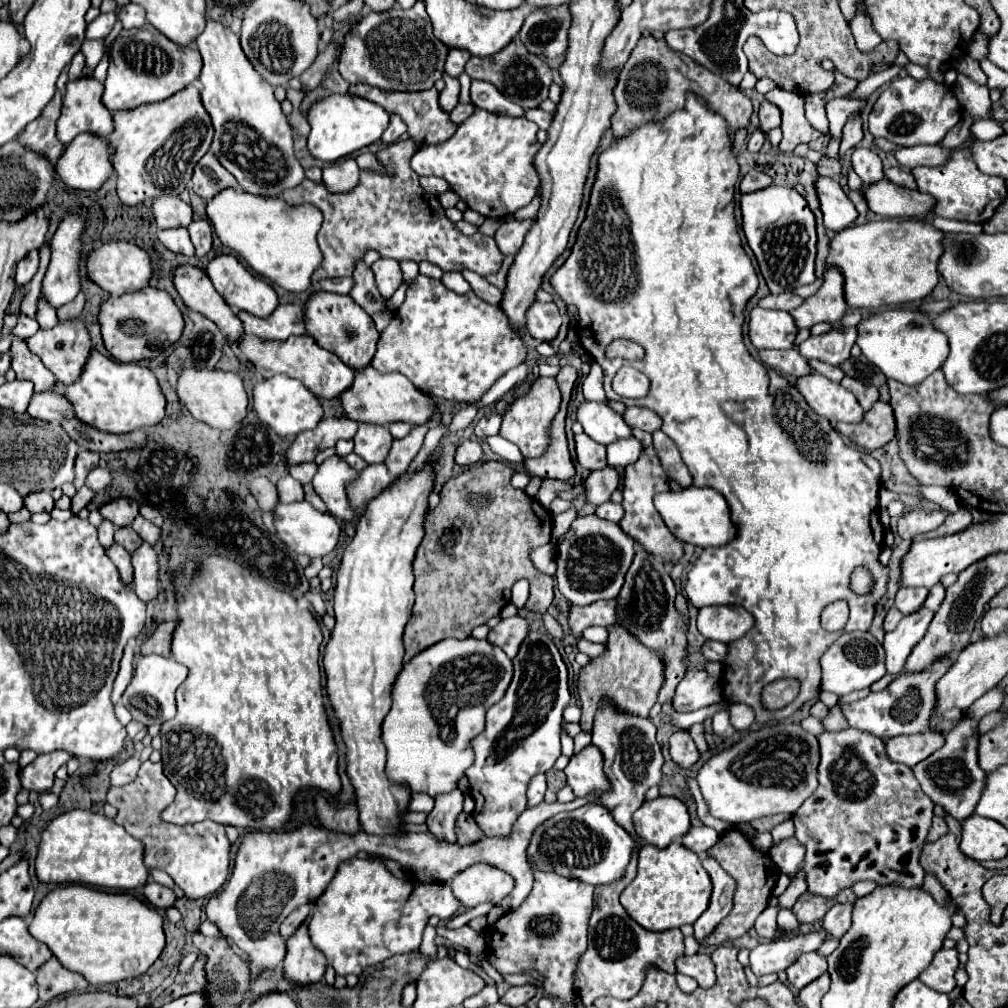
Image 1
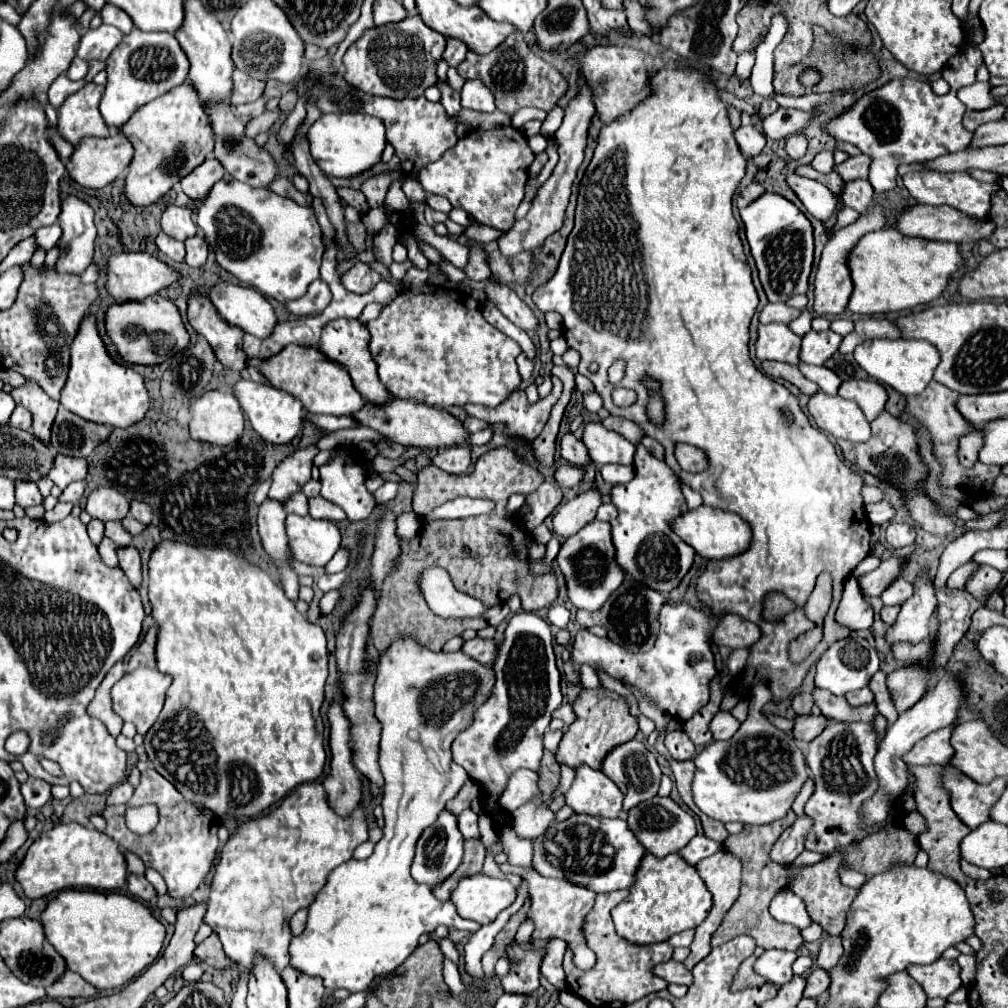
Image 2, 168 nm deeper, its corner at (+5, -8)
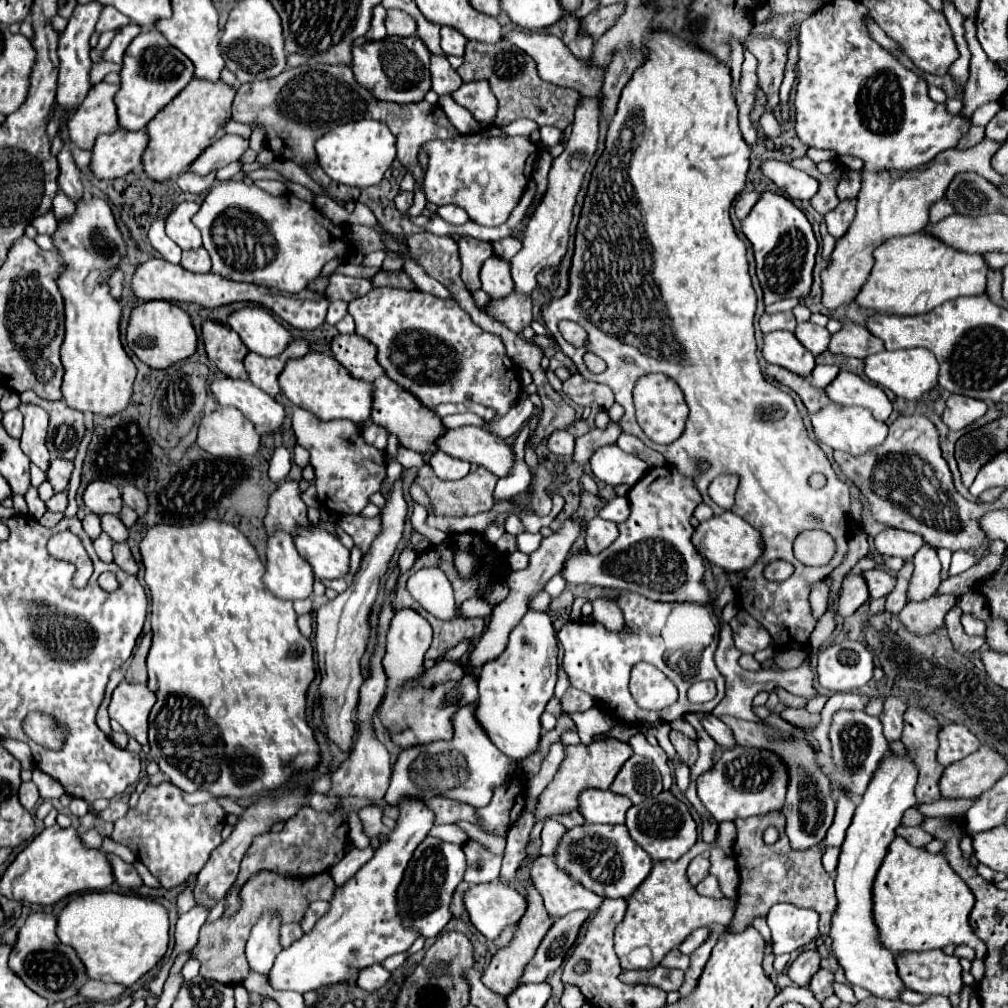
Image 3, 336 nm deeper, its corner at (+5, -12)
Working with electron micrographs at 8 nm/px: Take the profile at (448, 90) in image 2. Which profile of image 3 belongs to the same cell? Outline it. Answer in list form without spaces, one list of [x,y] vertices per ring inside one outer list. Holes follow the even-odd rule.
[[[432,56],[430,74],[432,74],[432,90],[438,96],[442,96],[442,94],[452,96],[452,92],[456,92],[460,88],[460,84],[462,84],[460,76],[456,74],[456,70],[452,70],[452,66],[448,64],[446,58]]]

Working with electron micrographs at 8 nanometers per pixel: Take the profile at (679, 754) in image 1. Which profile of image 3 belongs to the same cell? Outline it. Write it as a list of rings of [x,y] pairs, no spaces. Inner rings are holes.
[[[672,730],[672,732],[670,732],[670,742],[674,744],[676,754],[682,758],[684,764],[692,766],[692,764],[696,762],[696,758],[698,758],[698,746],[696,746],[696,740],[684,736],[682,732]]]

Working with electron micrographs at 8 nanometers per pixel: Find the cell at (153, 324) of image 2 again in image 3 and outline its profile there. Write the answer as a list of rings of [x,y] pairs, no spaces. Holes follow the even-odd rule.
[[[166,300],[140,302],[138,306],[134,306],[128,320],[126,340],[130,350],[138,356],[138,360],[148,364],[150,368],[168,368],[196,352],[196,332],[190,316],[182,308]]]

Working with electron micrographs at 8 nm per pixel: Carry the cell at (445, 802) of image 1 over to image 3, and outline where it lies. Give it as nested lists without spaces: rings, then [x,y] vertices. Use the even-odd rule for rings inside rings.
[[[426,836],[416,848],[404,872],[402,888],[398,890],[398,908],[404,924],[408,928],[418,928],[420,934],[426,938],[440,936],[444,926],[452,918],[448,904],[452,900],[454,888],[462,882],[464,872],[466,872],[466,856],[462,852],[462,846],[444,842],[434,836]]]

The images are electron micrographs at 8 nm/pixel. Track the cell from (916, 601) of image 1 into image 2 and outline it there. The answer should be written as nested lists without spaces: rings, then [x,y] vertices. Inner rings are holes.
[[[902,576],[898,580],[892,580],[892,584],[888,584],[886,592],[882,592],[880,600],[890,606],[890,604],[902,604],[906,598],[910,598],[914,592],[912,584],[908,580],[904,580]]]

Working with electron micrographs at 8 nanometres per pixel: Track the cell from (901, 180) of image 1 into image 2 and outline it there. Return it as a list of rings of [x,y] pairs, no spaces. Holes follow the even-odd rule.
[[[970,46],[950,58],[942,71],[943,79],[950,85],[950,91],[944,96],[936,96],[924,80],[890,80],[884,86],[860,96],[846,112],[830,118],[826,132],[840,142],[854,144],[860,152],[872,158],[870,184],[876,192],[894,190],[897,188],[900,164],[928,162],[942,154],[960,152],[969,147],[972,134],[962,126],[966,106],[958,100],[956,93],[976,81],[978,66],[982,64],[982,53],[976,46]]]

